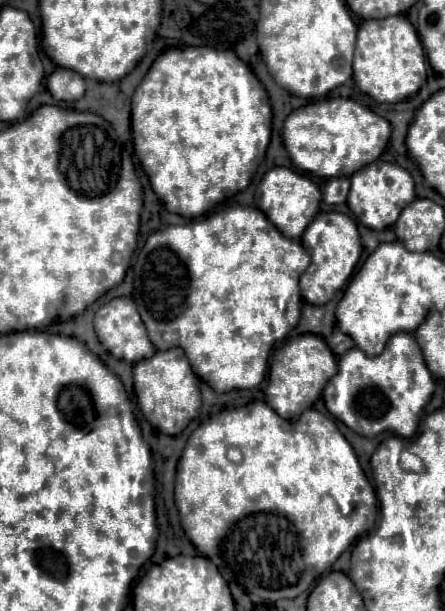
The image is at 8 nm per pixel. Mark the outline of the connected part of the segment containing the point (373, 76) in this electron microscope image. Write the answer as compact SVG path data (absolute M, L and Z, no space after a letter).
M405 16L365 20L357 32L353 78L361 92L377 102L399 102L413 96L425 80L425 54L417 30Z

